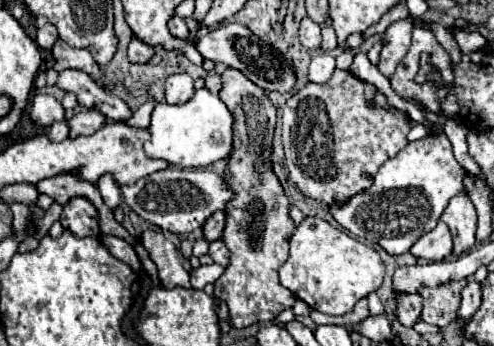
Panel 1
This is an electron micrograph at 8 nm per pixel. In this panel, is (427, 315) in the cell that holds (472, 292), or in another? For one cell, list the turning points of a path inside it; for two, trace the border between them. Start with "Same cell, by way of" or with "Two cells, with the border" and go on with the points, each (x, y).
Two cells, with the border (456, 320), (456, 312), (459, 308), (459, 305), (461, 304), (461, 291), (466, 287), (466, 284), (468, 284), (468, 280)

